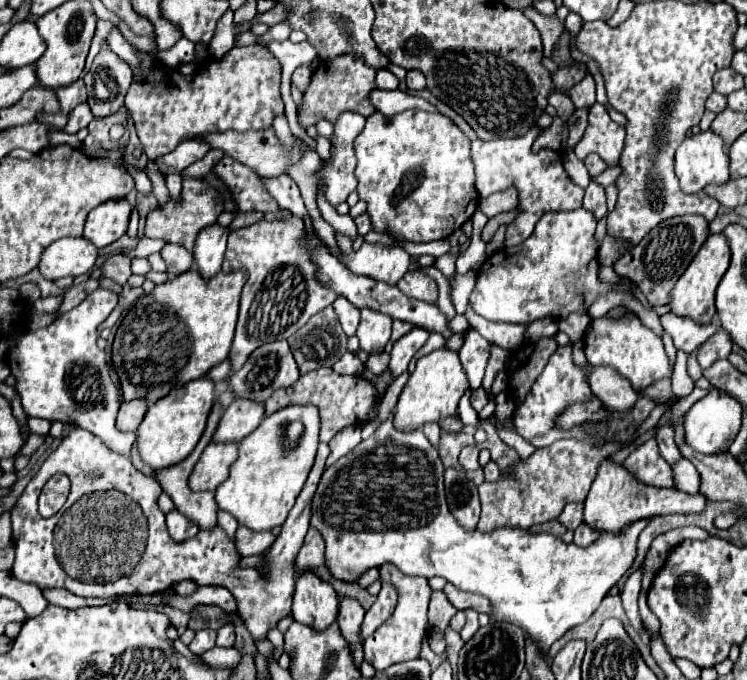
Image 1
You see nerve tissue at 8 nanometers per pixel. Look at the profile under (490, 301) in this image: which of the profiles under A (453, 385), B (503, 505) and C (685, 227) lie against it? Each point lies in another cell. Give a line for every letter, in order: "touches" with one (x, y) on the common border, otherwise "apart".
A: apart
B: apart
C: touches (628, 278)

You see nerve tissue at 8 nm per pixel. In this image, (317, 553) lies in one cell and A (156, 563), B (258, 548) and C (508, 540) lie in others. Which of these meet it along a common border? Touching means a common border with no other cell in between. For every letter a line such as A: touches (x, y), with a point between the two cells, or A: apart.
A: touches (299, 548)
B: apart
C: touches (323, 540)

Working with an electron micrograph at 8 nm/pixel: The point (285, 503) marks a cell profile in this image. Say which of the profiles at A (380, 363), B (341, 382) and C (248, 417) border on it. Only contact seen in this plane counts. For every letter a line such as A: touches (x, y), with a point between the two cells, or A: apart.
A: apart
B: touches (303, 404)
C: touches (251, 431)

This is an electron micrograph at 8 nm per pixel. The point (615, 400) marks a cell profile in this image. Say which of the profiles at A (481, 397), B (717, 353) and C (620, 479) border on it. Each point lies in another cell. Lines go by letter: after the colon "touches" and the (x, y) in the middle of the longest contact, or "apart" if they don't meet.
A: apart
B: apart
C: apart

